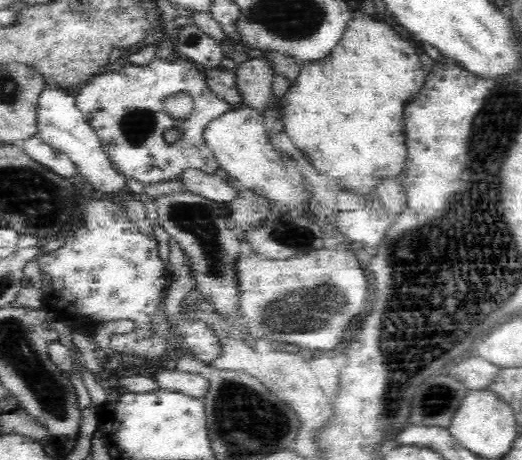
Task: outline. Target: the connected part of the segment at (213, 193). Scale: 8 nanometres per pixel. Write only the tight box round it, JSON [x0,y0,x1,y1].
[179,169,239,203]

